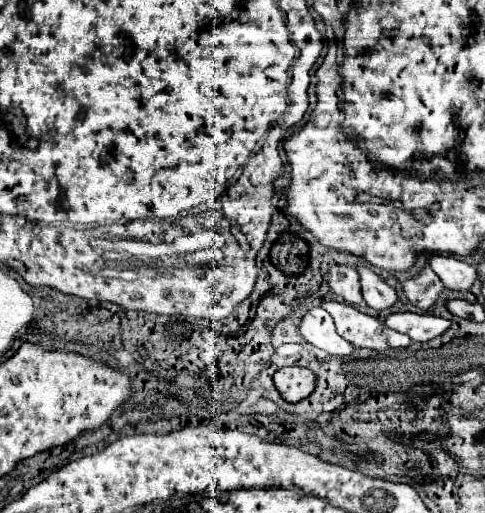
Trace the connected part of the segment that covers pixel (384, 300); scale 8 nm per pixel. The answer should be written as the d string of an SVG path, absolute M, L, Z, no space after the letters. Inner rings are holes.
M357 268L361 276L361 292L365 302L375 310L391 308L399 298L395 288L391 288L387 282L379 280L379 276L371 268Z

